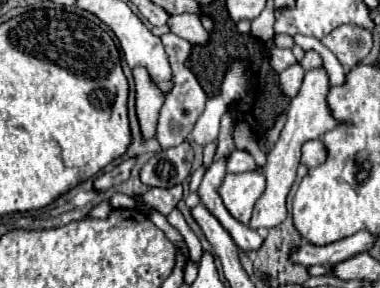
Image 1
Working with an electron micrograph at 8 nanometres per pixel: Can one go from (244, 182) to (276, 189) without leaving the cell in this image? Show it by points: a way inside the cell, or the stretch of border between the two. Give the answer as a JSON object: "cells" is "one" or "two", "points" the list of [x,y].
{"cells":"two","points":[[248,226],[253,214],[253,209],[255,208],[255,203],[259,200],[259,197],[263,194],[264,188],[266,187],[266,177],[262,170]]}

